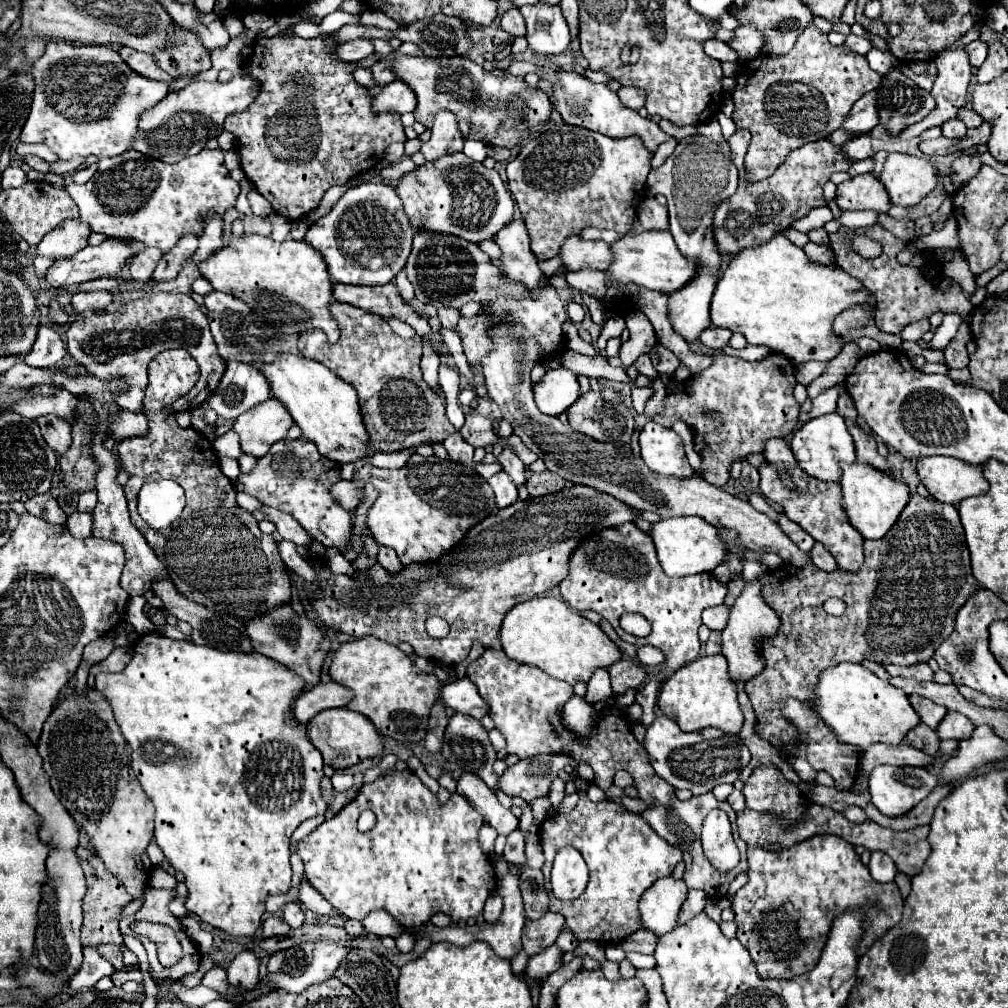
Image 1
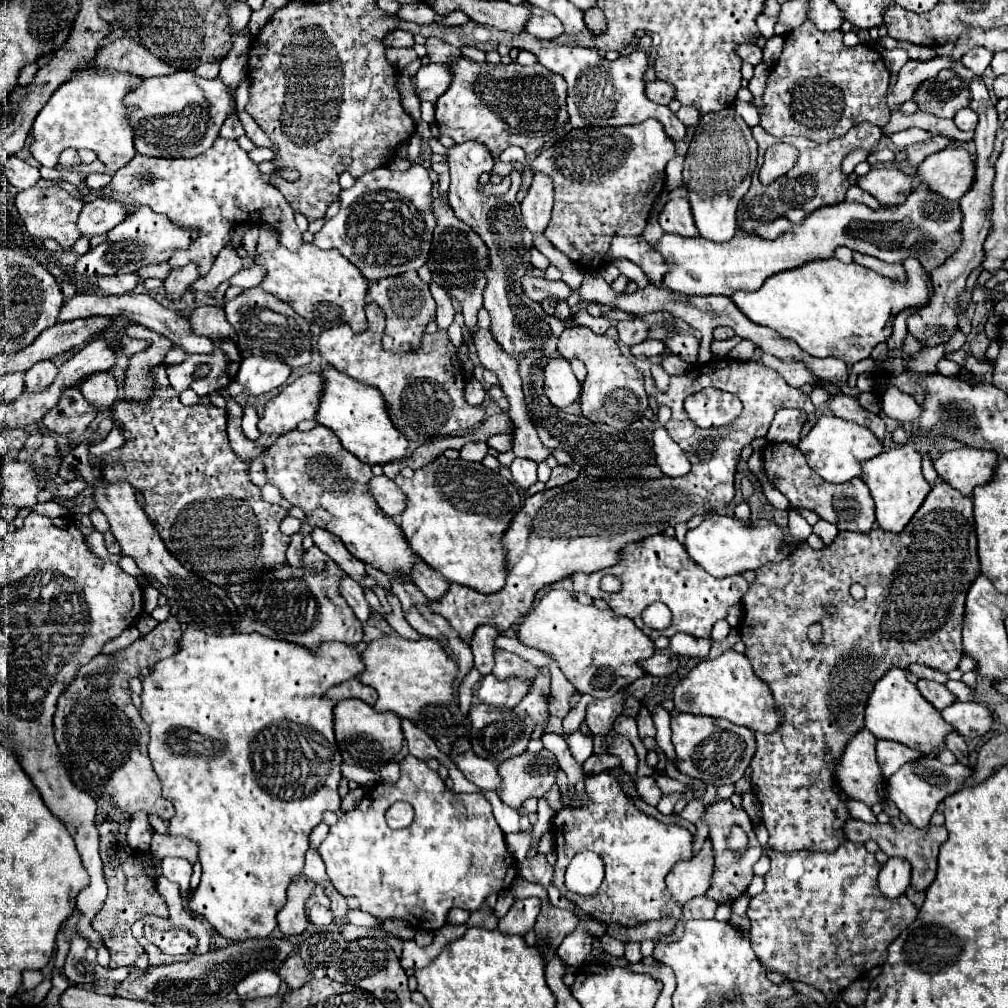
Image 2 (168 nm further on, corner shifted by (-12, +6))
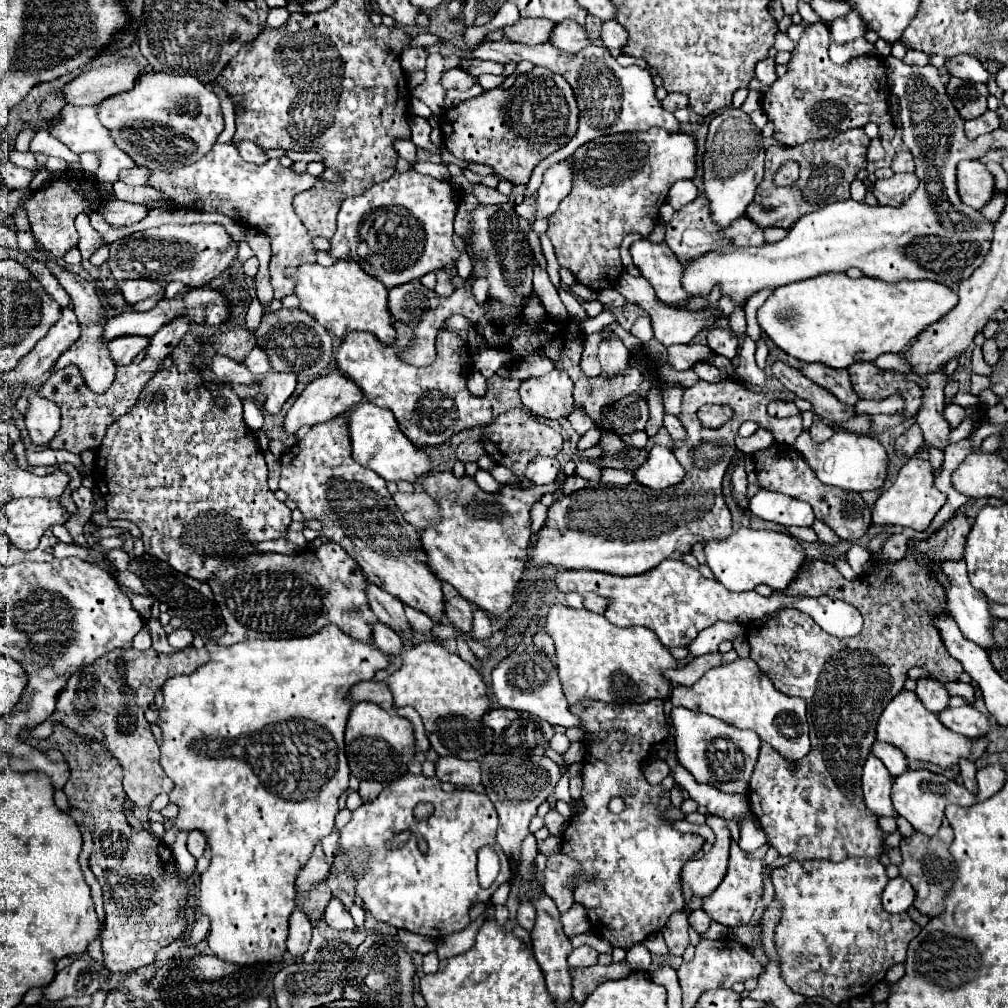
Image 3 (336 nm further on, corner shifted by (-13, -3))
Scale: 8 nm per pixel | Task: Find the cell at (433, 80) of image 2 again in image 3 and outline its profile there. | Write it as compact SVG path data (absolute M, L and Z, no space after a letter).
M452 68L452 70L446 70L446 72L442 74L442 86L444 86L446 90L452 90L452 88L468 90L468 88L472 88L476 82L478 82L478 80L476 80L472 74L464 72L462 68Z

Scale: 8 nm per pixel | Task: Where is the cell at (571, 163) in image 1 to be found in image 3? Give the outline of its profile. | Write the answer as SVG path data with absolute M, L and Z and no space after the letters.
M650 128L646 132L630 134L608 134L580 146L574 154L574 188L560 202L558 212L550 216L550 226L546 230L554 244L556 258L562 268L570 270L584 286L594 292L604 288L614 288L618 276L622 274L620 244L624 236L640 232L648 236L658 222L658 208L666 202L668 190L678 180L692 180L696 176L696 138L684 132L668 132L664 128Z

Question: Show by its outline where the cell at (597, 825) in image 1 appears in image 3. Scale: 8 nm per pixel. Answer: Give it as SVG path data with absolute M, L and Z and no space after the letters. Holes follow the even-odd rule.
M580 700L570 704L570 712L580 718L580 730L584 730L586 758L582 760L582 802L584 812L570 820L568 830L562 838L562 852L578 858L582 862L584 874L592 874L594 880L588 882L580 878L574 890L574 900L586 908L592 932L606 938L612 946L628 950L642 944L648 936L658 934L668 918L684 908L684 896L680 886L682 866L702 848L706 842L700 834L682 834L672 828L662 816L670 806L670 790L664 786L652 786L646 782L640 764L652 754L654 744L668 738L668 720L664 716L664 702L650 700L646 704L606 704L596 700ZM620 796L626 802L622 814L610 814L608 802Z

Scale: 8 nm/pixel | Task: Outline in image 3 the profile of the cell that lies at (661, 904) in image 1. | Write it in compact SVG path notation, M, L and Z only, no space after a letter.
M708 816L706 824L716 834L716 842L714 842L712 850L706 852L698 860L686 862L686 866L682 870L684 882L692 888L694 894L698 894L702 898L710 896L718 888L722 878L726 876L726 870L728 870L728 850L730 850L730 842L732 842L730 828L728 828L728 824L722 818Z

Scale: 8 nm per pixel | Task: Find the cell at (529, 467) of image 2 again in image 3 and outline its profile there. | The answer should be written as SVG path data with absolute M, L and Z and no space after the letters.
M534 458L526 468L526 476L538 486L552 484L558 472L560 472L560 464L556 458Z

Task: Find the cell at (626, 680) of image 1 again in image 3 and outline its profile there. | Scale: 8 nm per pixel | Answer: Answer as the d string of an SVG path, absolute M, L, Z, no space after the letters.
M706 654L706 656L698 656L692 658L690 664L682 666L682 668L674 668L674 670L666 670L664 676L668 680L672 680L672 684L682 684L682 686L692 686L694 682L698 682L710 668L716 668L722 664L722 656L716 654Z

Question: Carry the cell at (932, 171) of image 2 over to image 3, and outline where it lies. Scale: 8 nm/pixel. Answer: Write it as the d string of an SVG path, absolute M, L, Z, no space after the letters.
M978 160L960 162L958 164L958 192L964 204L980 210L994 196L994 176Z

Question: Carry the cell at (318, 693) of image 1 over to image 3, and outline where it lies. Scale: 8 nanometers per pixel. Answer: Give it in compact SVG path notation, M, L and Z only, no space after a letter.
M360 682L358 686L354 686L350 690L350 700L354 702L374 702L380 704L380 708L384 710L394 710L394 700L392 700L392 692L388 688L386 682Z

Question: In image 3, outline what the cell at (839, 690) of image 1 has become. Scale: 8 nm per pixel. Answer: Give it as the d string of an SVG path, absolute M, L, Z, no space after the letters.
M902 690L882 712L876 728L876 740L888 742L896 748L900 748L908 760L910 770L930 770L934 774L942 774L950 780L956 780L960 774L958 760L968 758L976 762L988 748L988 738L968 738L962 734L956 734L948 730L936 714L924 708L924 704L918 700L914 692Z

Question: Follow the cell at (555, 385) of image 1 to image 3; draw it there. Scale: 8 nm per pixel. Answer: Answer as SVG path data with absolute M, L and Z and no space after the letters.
M552 370L540 378L522 380L518 392L522 404L534 414L550 420L566 418L572 406L572 380L562 370Z

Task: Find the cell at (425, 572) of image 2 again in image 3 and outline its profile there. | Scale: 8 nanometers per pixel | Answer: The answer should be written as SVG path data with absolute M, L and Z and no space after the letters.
M462 596L446 598L446 618L450 624L470 634L472 630L472 606Z

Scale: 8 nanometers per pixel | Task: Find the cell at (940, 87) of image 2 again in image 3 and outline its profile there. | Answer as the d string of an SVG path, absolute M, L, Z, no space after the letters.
M950 78L948 92L950 92L950 98L954 100L954 106L964 116L964 120L978 118L988 110L986 100L990 96L990 90L988 90L986 84L968 82L968 80L960 80L960 78Z

